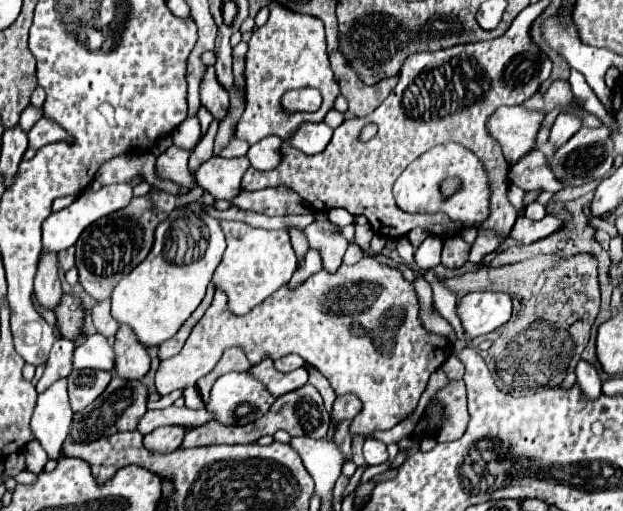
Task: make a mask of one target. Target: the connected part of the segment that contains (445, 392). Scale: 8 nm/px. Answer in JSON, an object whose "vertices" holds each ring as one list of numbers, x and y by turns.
{"vertices":[[449,382,435,398,441,398,447,418,441,430,437,432,437,442,449,442,461,438,469,422,465,382]]}

